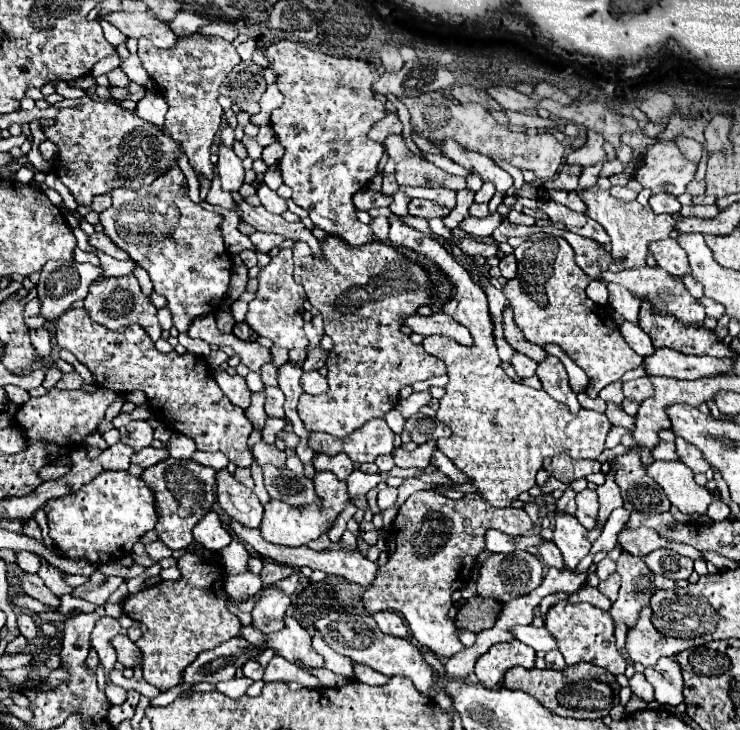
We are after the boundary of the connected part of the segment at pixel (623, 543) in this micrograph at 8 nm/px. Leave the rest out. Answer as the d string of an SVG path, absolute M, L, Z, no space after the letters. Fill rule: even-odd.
M622 528L618 532L618 544L622 550L626 550L628 554L632 556L646 556L650 554L652 550L658 550L658 548L670 548L670 550L676 550L678 554L682 556L688 556L692 560L700 558L700 552L692 546L686 546L686 544L678 544L678 542L668 542L664 540L664 536L660 536L656 530L652 528Z

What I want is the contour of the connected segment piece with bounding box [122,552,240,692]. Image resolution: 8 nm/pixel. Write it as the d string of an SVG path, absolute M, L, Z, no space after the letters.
M186 552L178 560L182 580L178 582L160 582L156 586L140 590L136 596L124 600L124 612L146 626L146 634L136 640L136 646L142 652L142 670L144 680L156 686L160 692L166 692L182 682L184 668L208 648L216 648L220 642L238 636L240 620L228 612L226 604L236 604L222 588L224 568L218 564L216 554L212 560L204 560L196 554Z

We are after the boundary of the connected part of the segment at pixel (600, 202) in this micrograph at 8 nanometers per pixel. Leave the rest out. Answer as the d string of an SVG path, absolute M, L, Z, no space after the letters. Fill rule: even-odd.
M598 186L584 188L584 190L580 190L578 196L588 206L586 214L590 218L594 218L596 222L600 222L604 226L604 230L608 232L608 236L612 238L612 250L610 252L612 252L614 260L620 262L624 268L644 266L648 244L666 238L676 224L676 220L670 214L654 214L650 206L640 206L638 202L616 200L614 196L610 196L608 190L600 190Z

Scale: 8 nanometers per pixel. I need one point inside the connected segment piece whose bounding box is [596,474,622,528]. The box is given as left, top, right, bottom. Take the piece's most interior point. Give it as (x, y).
(609, 497)

